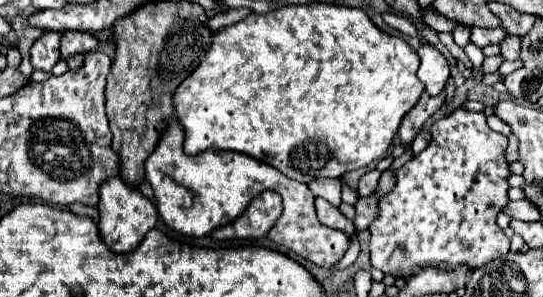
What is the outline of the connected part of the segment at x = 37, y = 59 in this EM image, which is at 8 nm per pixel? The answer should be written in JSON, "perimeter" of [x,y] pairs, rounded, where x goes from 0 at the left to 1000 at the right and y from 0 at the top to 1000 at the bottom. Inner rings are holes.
{"perimeter":[[[79,108],[79,121],[72,135],[64,135],[64,148],[57,155],[61,229],[90,242],[112,202],[109,135],[112,135],[109,108]]]}

